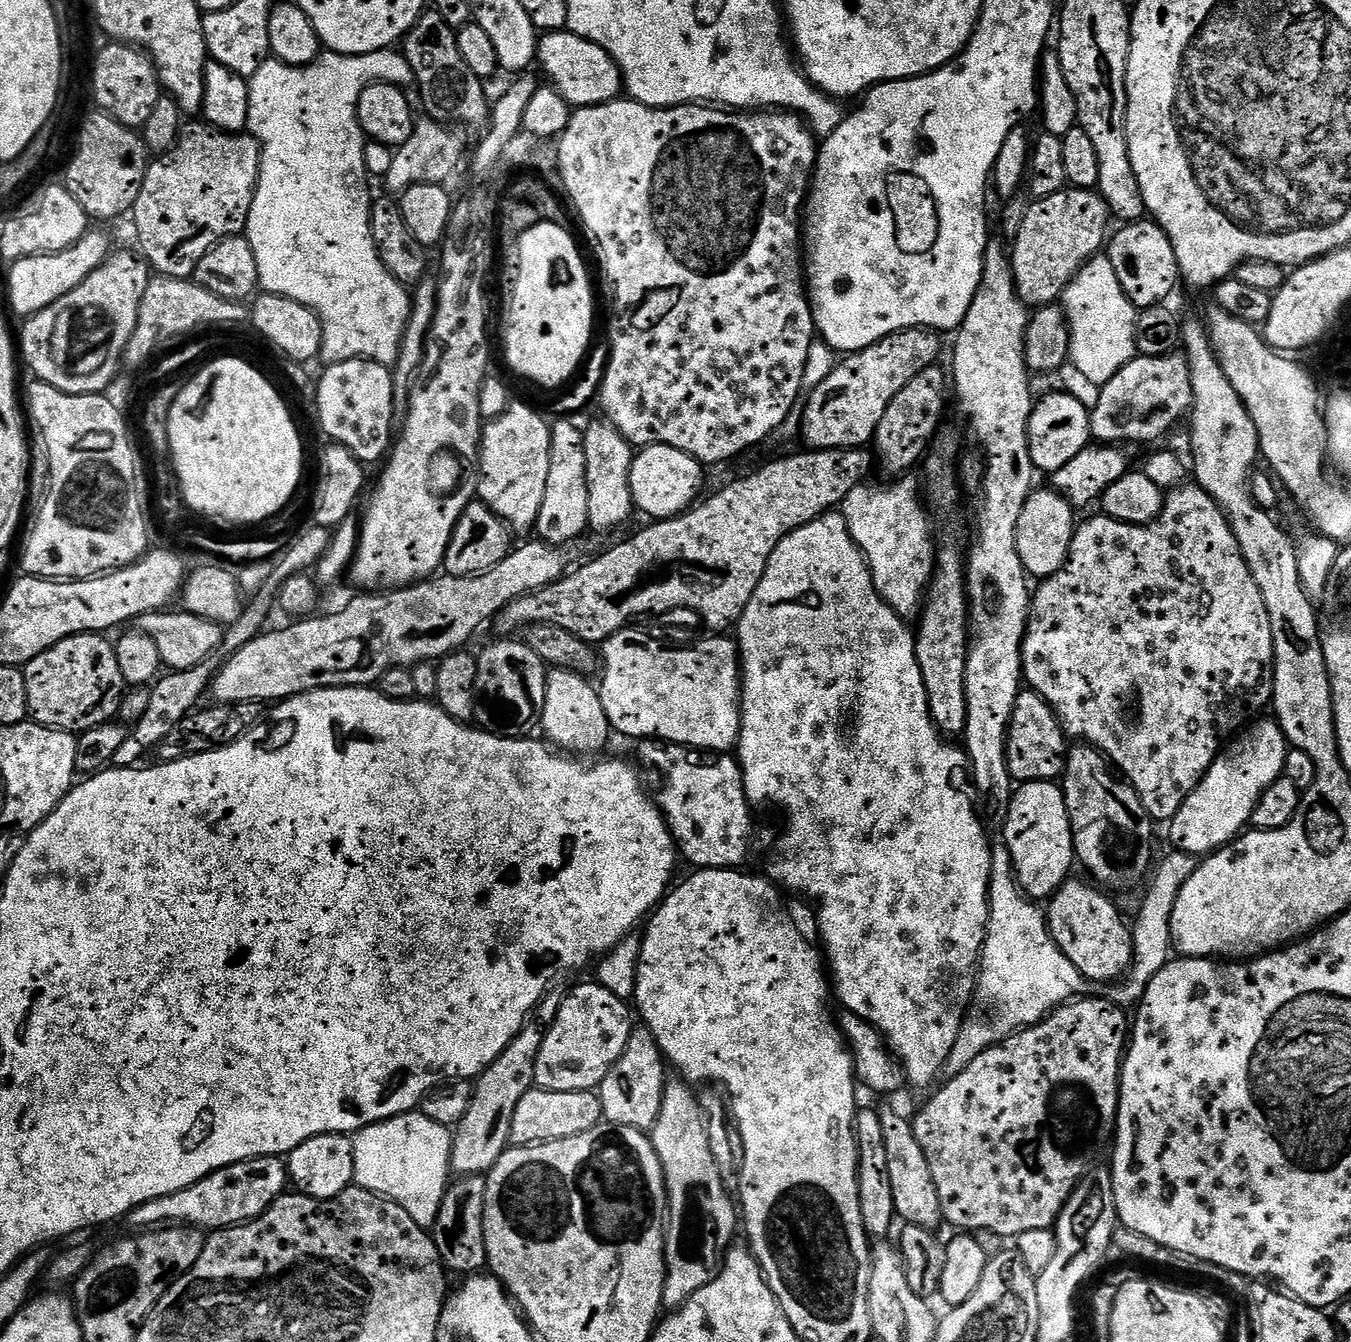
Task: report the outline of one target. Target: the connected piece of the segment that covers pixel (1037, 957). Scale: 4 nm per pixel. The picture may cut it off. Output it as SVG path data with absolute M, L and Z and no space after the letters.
M1002 842L992 847L988 903L987 934L978 965L975 1005L965 1017L954 1047L943 1063L939 1075L942 1082L957 1077L986 1049L1023 1028L1032 1027L1053 1009L1081 997L1090 988L1089 981L1053 942L1045 911L1021 891L1010 850Z

